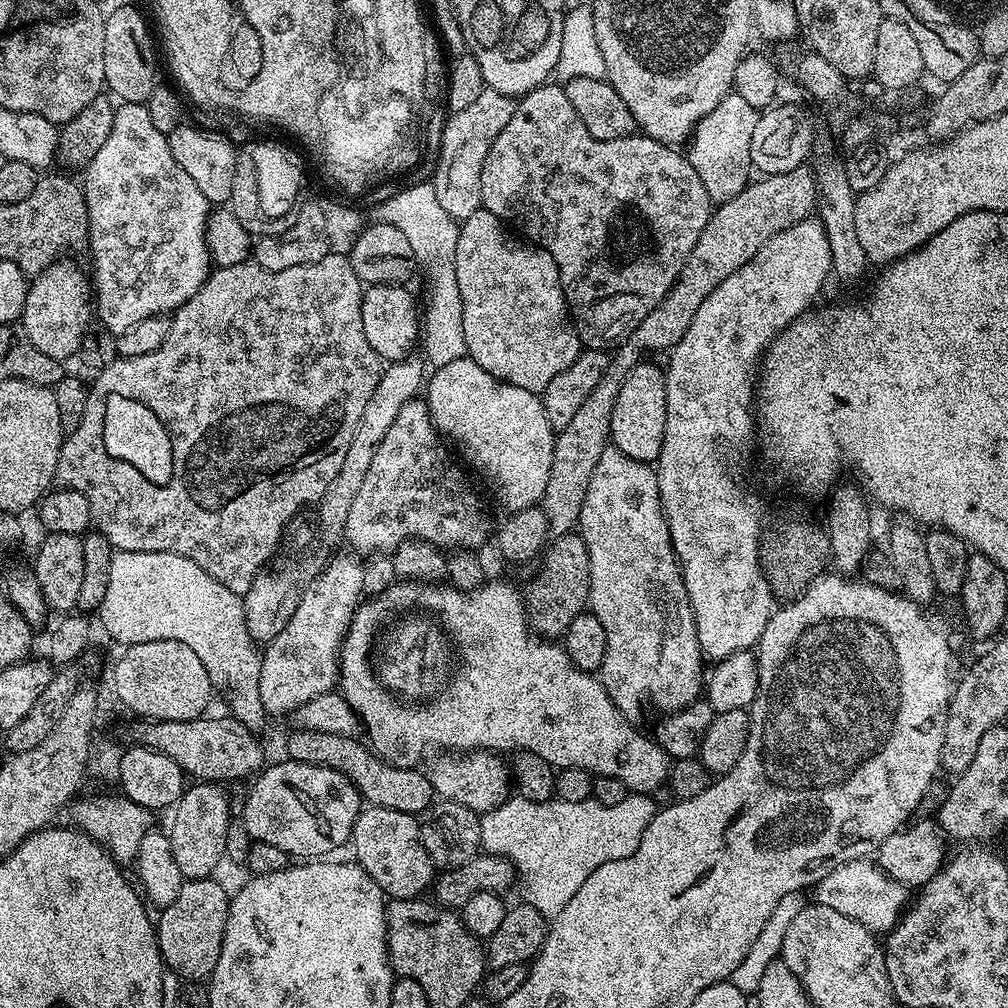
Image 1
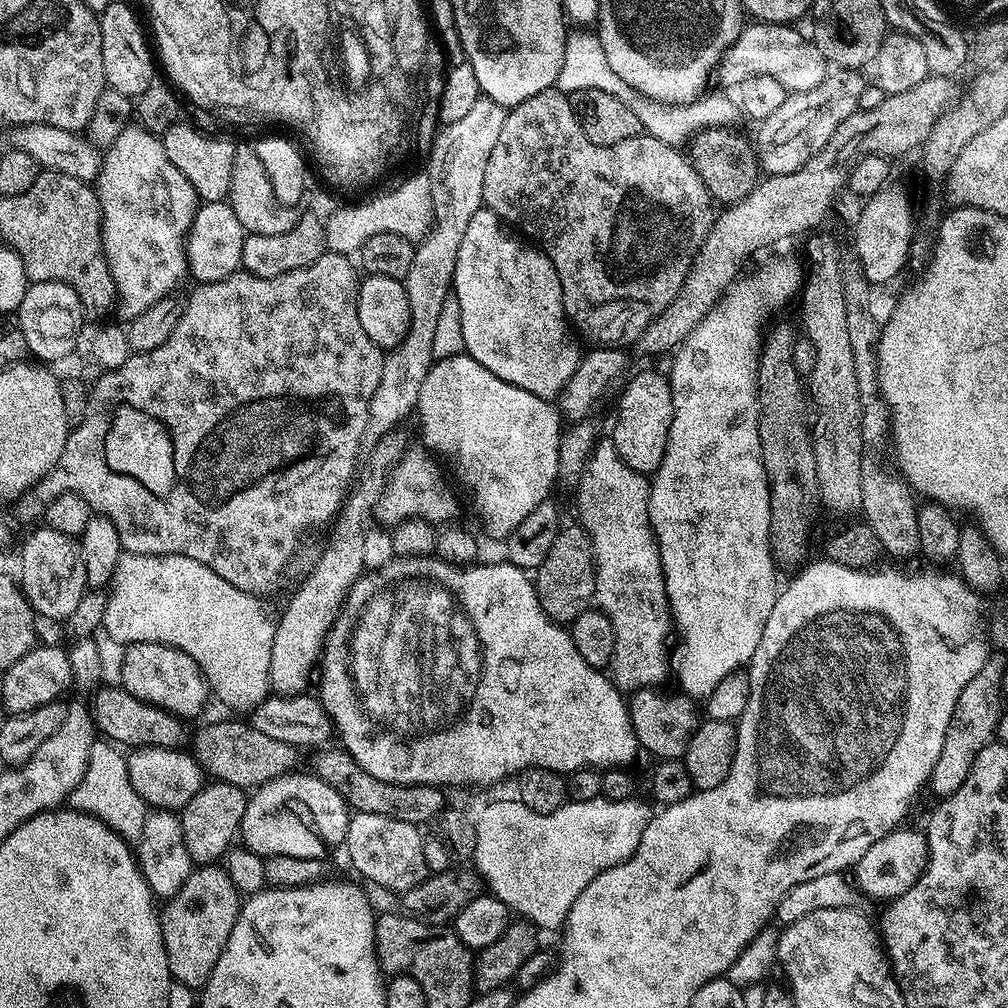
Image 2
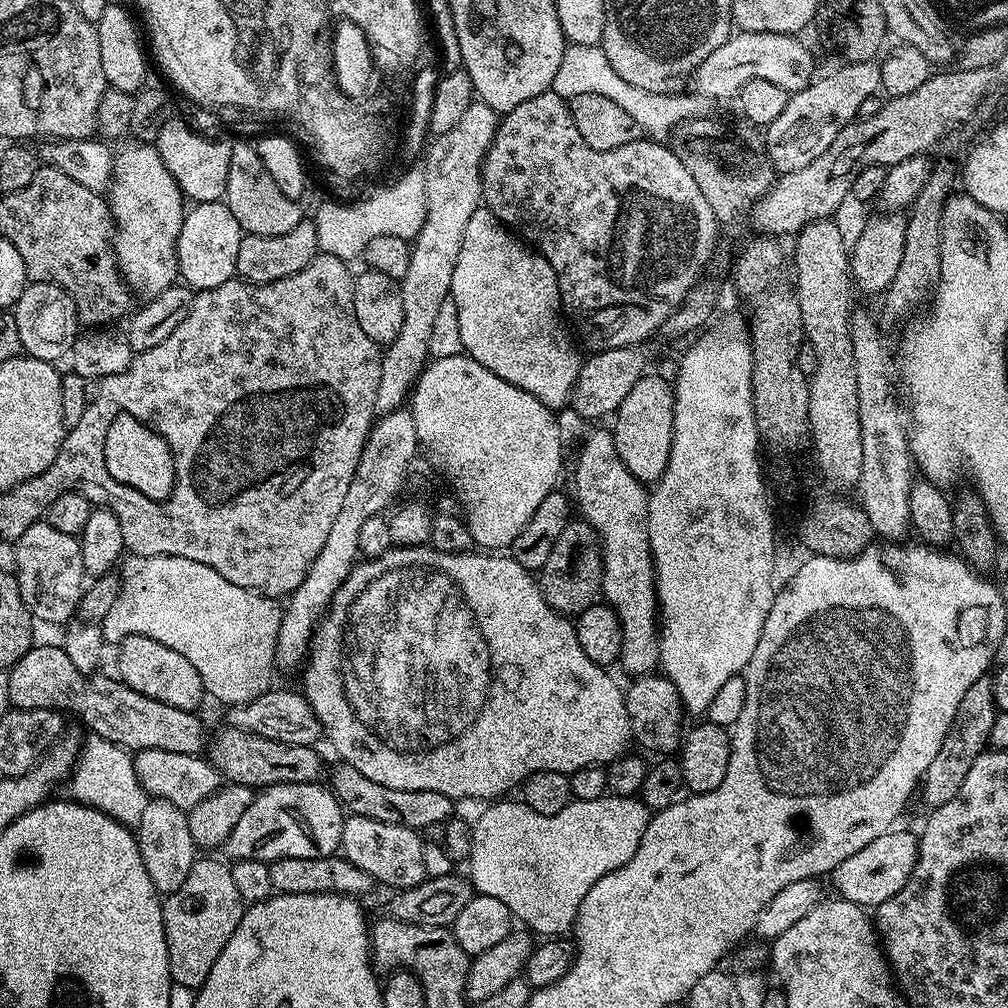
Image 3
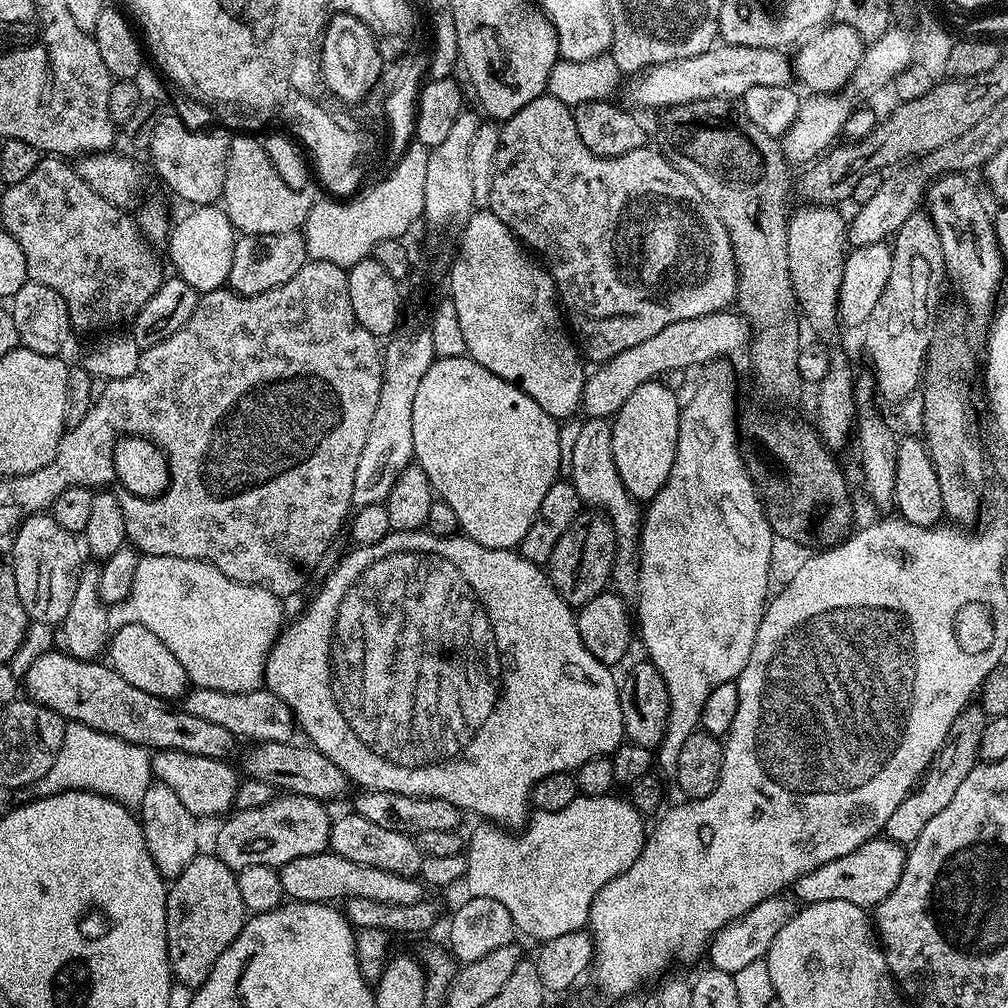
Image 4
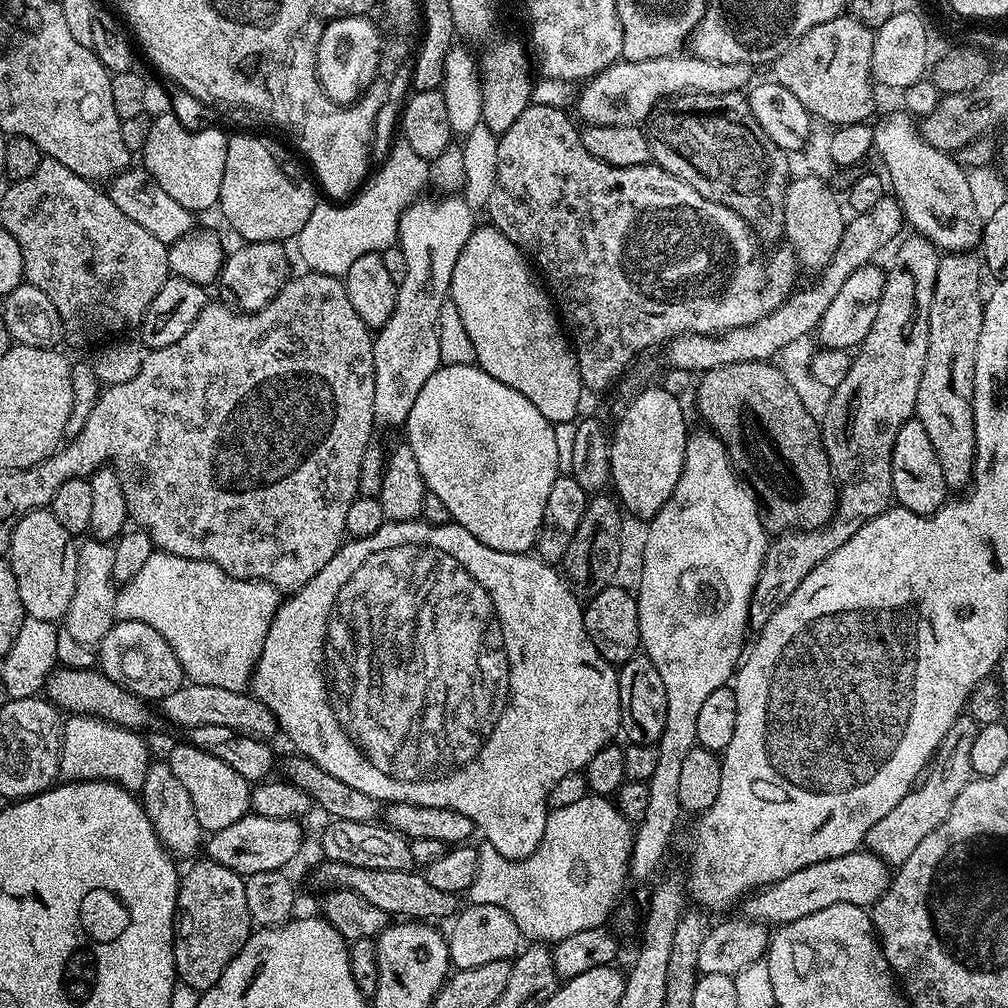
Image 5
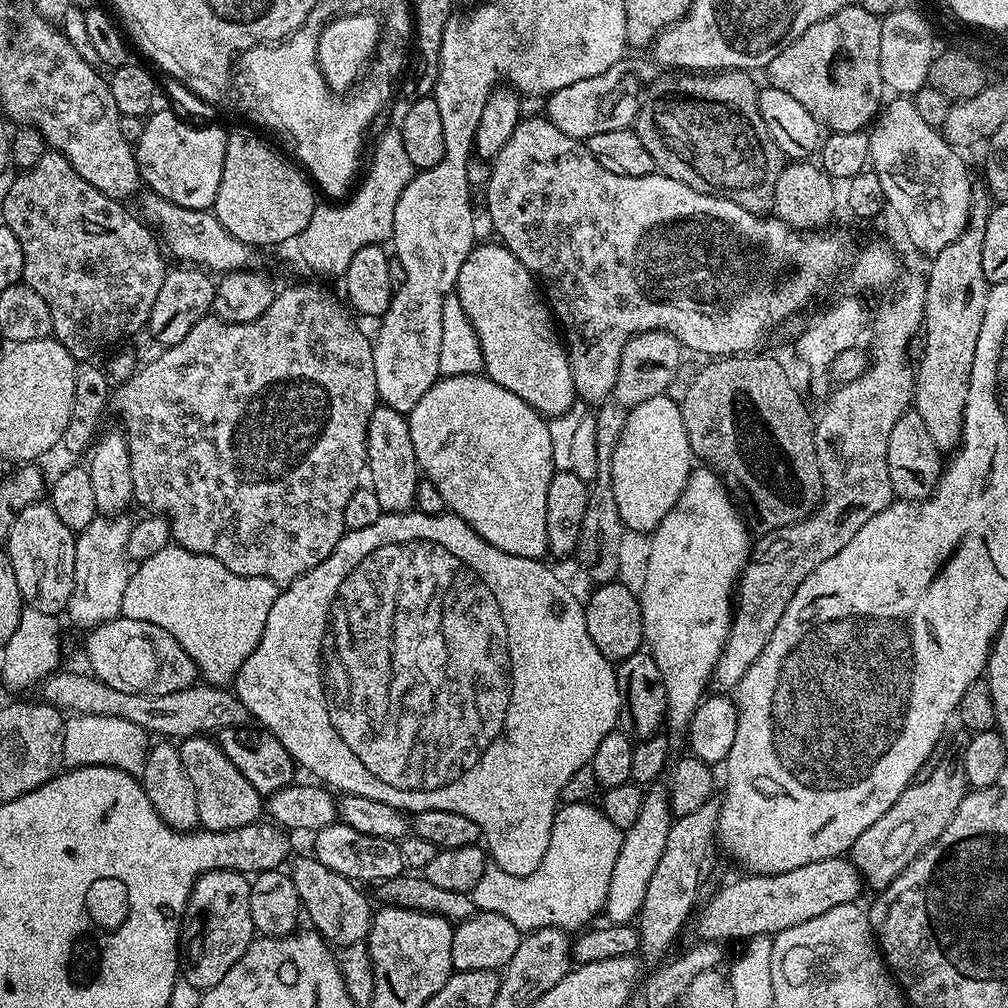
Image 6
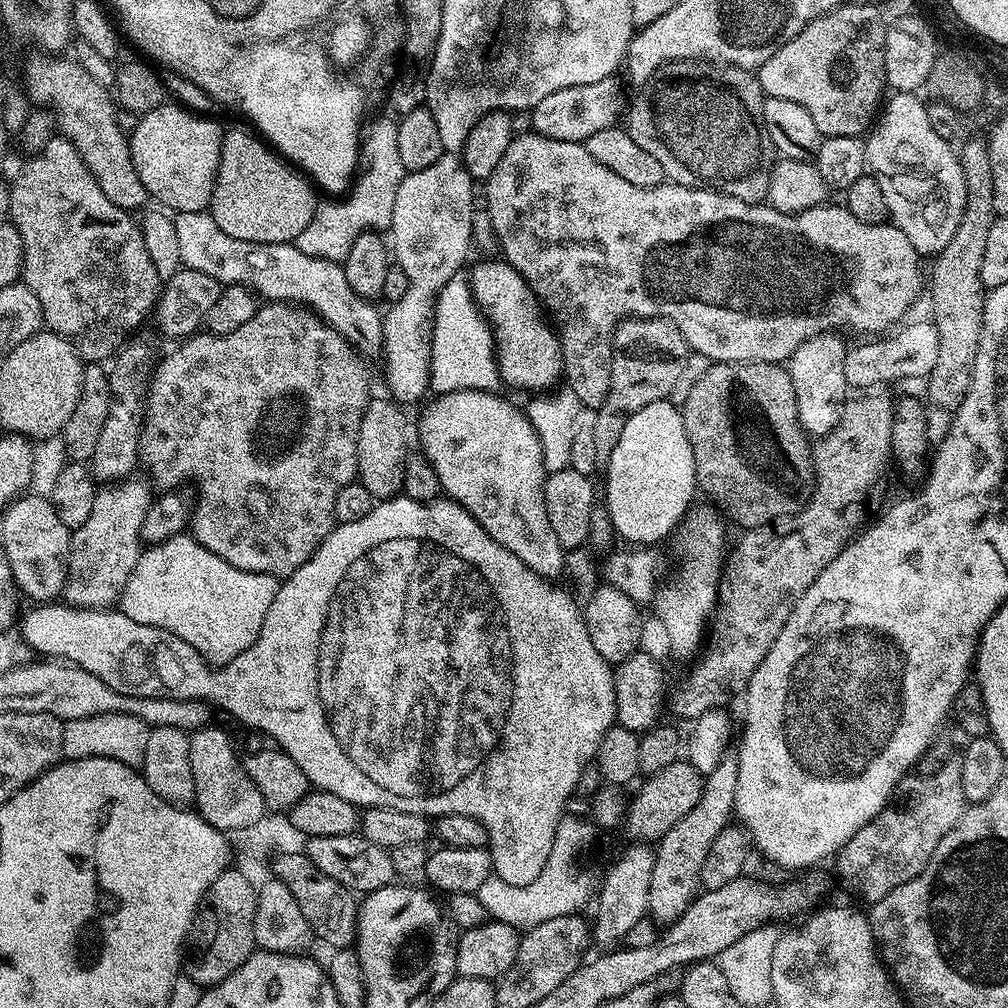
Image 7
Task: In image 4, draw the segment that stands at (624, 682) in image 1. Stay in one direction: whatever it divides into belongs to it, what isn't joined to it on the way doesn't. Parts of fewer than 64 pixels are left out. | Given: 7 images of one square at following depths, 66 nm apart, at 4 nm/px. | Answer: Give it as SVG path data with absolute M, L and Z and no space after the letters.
M588 418L580 424L578 439L574 442L570 483L574 486L574 490L578 490L581 501L589 509L604 513L613 524L616 535L616 561L612 568L611 583L619 595L625 598L635 597L640 582L638 545L640 543L642 508L626 490L626 486L618 474L618 466L614 466L612 425L607 419Z

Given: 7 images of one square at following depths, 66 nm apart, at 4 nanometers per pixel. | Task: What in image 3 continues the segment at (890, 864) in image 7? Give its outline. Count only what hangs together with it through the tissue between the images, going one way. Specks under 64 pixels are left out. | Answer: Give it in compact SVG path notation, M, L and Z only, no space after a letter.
M985 678L974 682L974 686L966 690L962 702L958 702L958 714L954 714L954 722L946 738L942 738L942 746L938 754L934 754L934 762L930 762L922 781L924 800L928 803L929 809L950 802L950 798L958 794L966 773L970 771L970 766L974 766L974 758L978 758L989 747L990 726L994 726L997 711L991 679Z

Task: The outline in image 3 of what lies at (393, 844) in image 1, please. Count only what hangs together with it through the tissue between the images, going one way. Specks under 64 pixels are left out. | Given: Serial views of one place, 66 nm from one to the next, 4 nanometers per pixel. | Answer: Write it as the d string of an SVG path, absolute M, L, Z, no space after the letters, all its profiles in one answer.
M349 815L344 821L339 851L345 860L358 866L358 870L366 870L377 885L385 884L391 890L413 888L428 879L422 859L422 846L426 840L420 836L423 835L415 828Z

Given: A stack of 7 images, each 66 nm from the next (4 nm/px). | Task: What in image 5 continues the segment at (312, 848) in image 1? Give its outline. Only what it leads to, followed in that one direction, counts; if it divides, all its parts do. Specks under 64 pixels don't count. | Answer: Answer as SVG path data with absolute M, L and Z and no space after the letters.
M249 814L234 822L234 826L226 826L226 830L218 830L207 837L207 859L216 860L222 866L248 876L262 870L281 870L300 852L304 832L298 825L296 820L275 820Z

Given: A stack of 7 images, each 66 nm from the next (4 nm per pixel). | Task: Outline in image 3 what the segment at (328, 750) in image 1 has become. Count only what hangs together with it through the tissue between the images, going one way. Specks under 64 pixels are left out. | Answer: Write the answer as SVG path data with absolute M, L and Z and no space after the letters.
M343 762L337 765L332 772L330 788L336 793L337 800L351 815L374 818L380 822L390 822L396 826L406 826L417 830L432 827L435 829L445 820L453 819L454 802L449 796L430 790L394 790L390 786L378 786L378 782L370 782L366 774L358 774L354 766Z

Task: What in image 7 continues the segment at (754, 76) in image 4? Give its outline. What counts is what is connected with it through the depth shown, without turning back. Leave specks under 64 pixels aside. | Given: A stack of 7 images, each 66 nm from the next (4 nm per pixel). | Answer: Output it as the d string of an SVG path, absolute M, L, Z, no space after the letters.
M616 76L602 78L602 82L590 82L586 86L566 86L566 90L554 90L547 98L542 98L538 106L530 111L532 114L533 126L531 131L540 136L558 138L562 142L574 142L583 144L590 134L598 130L606 130L621 119L626 108L624 96L620 93L619 79Z

